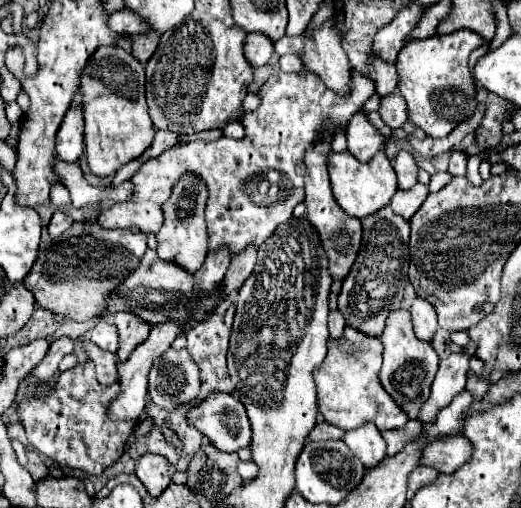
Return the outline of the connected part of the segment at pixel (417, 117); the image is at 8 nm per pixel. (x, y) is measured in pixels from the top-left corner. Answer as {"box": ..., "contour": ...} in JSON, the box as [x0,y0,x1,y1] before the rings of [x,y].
{"box":[398,30,484,138],"contour":[[[458,30],[446,36],[410,40],[398,54],[398,92],[408,104],[408,120],[432,138],[444,138],[456,124],[476,110],[474,80],[468,68],[468,56],[484,40],[476,32]]]}

